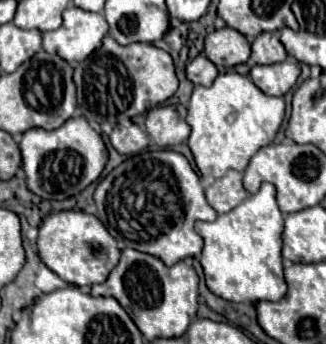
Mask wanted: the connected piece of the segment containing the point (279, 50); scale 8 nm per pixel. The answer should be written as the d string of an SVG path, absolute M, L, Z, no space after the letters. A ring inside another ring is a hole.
M261 33L251 43L251 61L257 65L281 63L287 59L287 51L277 33Z

